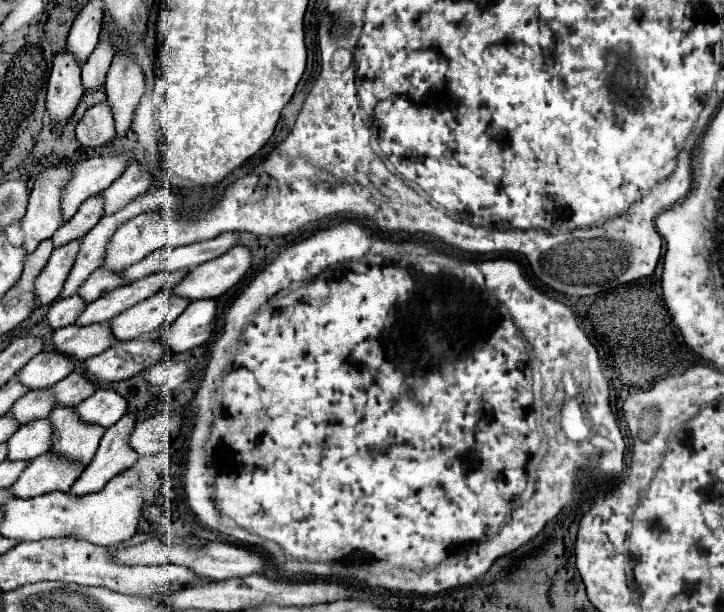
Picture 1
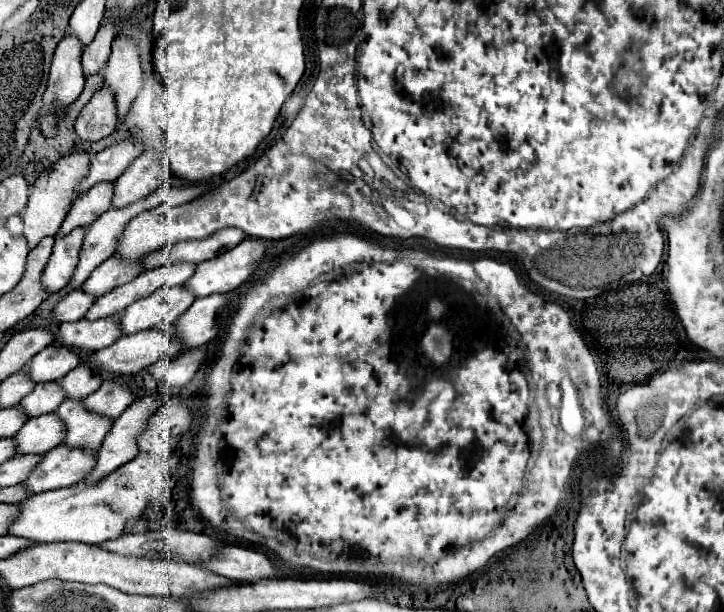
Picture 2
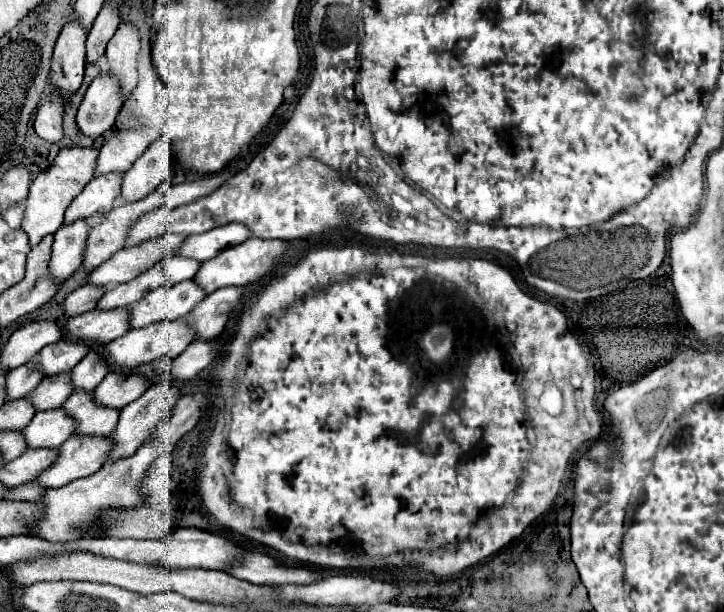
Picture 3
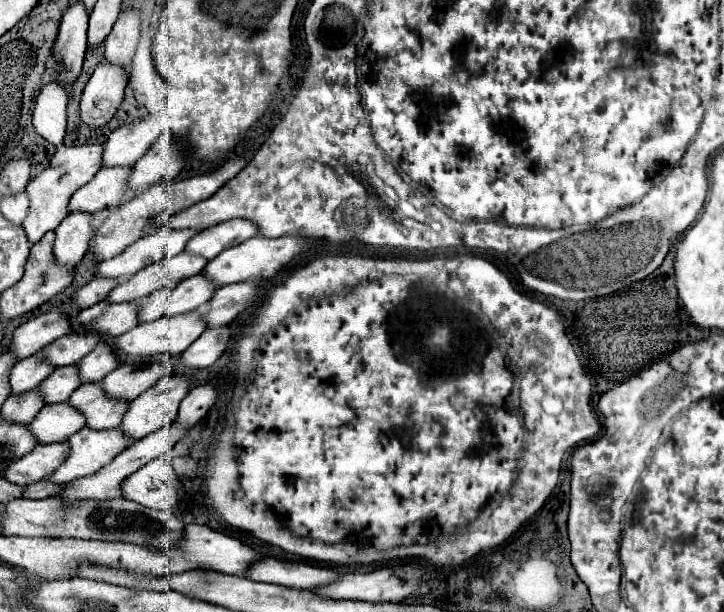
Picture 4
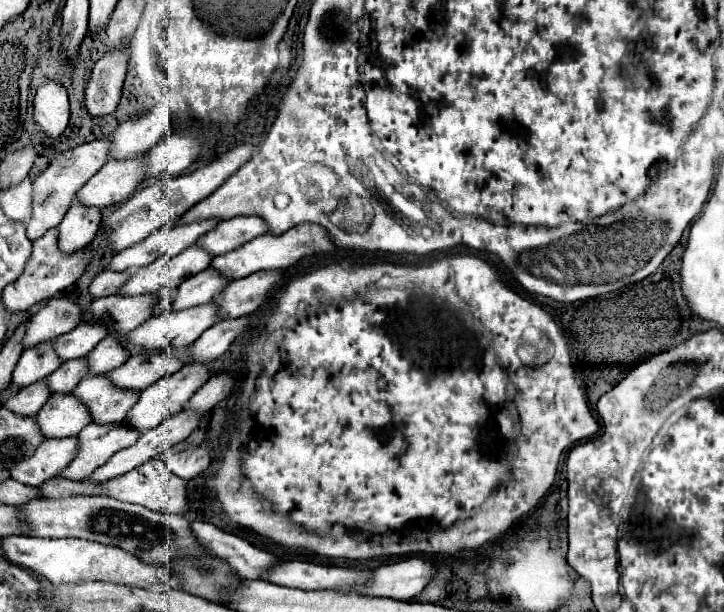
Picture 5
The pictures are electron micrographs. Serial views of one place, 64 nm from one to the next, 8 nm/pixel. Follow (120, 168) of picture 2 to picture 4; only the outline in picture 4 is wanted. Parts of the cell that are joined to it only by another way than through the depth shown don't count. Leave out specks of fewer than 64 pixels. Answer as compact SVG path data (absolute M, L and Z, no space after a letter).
M142 120L136 124L126 124L116 128L106 144L102 156L102 168L126 166L130 168L162 134L156 120Z

